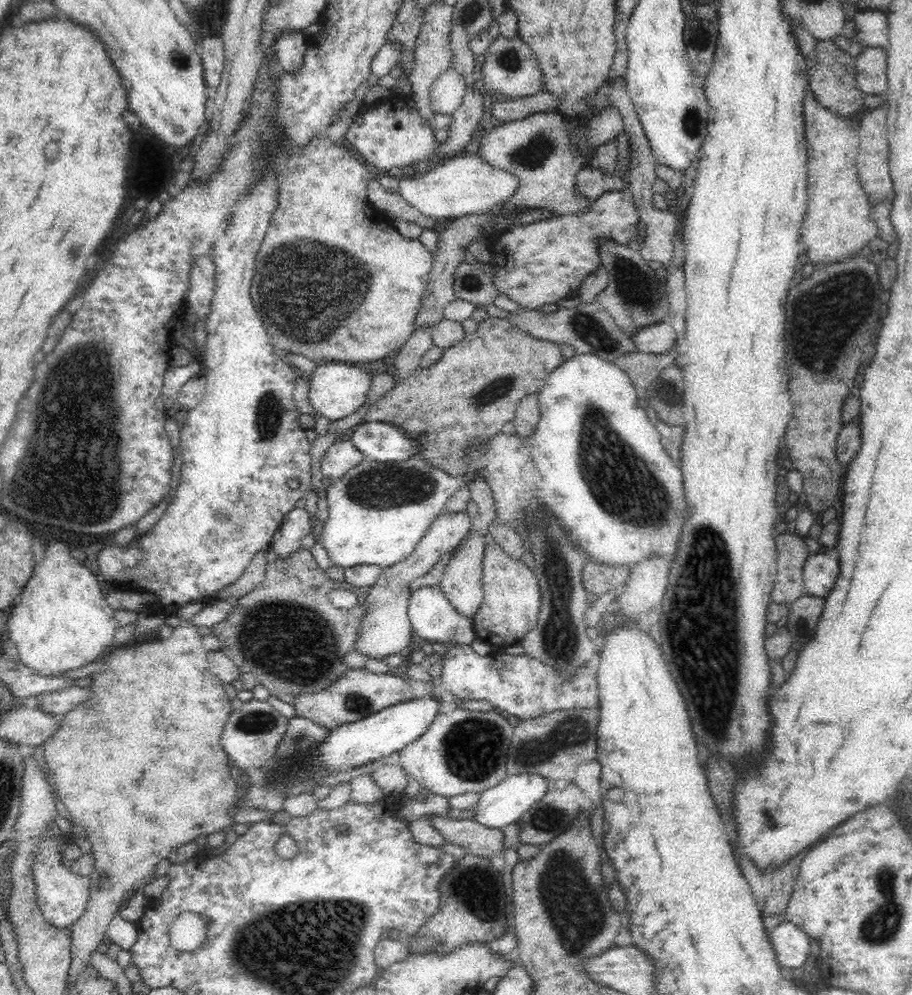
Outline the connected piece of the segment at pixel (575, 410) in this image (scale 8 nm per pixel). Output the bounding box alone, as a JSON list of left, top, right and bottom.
[351,317,687,571]

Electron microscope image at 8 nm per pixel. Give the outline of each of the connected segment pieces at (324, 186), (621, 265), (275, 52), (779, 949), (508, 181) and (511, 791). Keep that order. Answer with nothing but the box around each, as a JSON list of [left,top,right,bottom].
[[250,135,433,365],[596,238,668,337],[270,30,307,72],[767,921,813,970],[398,153,516,220],[468,774,550,830]]

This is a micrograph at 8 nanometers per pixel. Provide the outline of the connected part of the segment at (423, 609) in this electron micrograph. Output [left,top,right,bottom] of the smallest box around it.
[407,587,477,645]

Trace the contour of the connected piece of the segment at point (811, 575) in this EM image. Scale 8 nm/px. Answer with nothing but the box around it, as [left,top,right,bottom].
[803,554,839,597]

